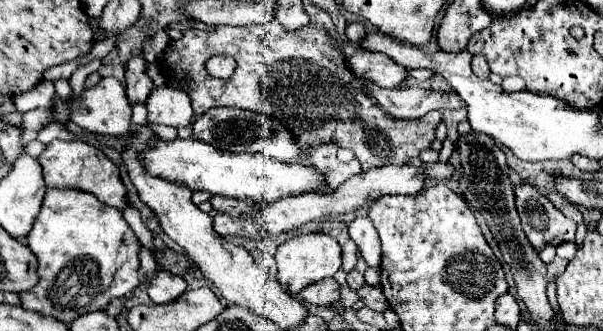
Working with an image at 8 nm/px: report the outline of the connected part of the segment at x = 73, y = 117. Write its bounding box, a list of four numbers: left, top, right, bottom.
[68,77,132,137]

